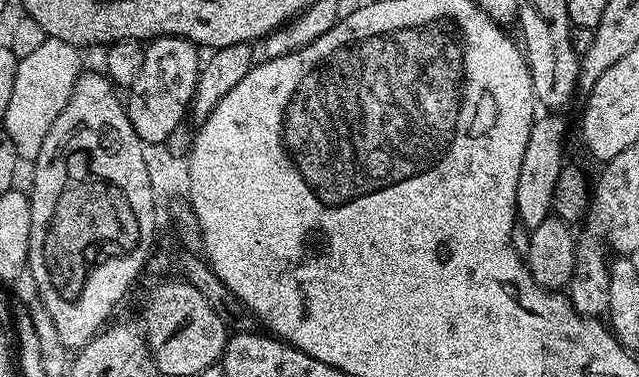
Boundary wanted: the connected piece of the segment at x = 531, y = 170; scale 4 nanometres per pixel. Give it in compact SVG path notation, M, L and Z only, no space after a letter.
M548 112L537 117L532 123L530 140L526 144L526 156L522 156L522 169L518 171L518 192L516 193L516 217L518 222L531 232L552 214L554 200L554 184L558 184L558 176L566 164L564 158L564 137L568 134L568 126L563 117Z

